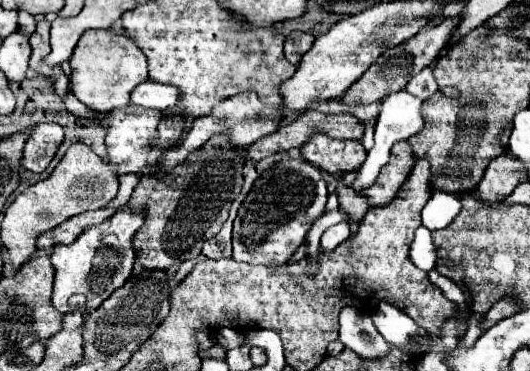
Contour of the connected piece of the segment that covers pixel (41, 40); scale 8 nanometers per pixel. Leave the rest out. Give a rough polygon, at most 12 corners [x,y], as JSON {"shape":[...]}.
{"shape":[[39,21],[29,37],[33,49],[29,67],[49,71],[39,65],[49,53],[49,23]]}

